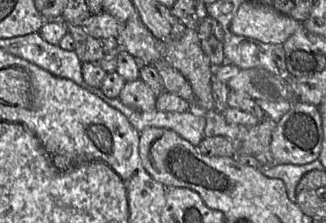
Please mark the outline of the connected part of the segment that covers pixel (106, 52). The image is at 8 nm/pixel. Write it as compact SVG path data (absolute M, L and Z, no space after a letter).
M66 23L66 26L74 40L74 52L82 63L96 64L107 73L116 71L117 55L125 51L119 38L94 38L83 26L70 23Z

